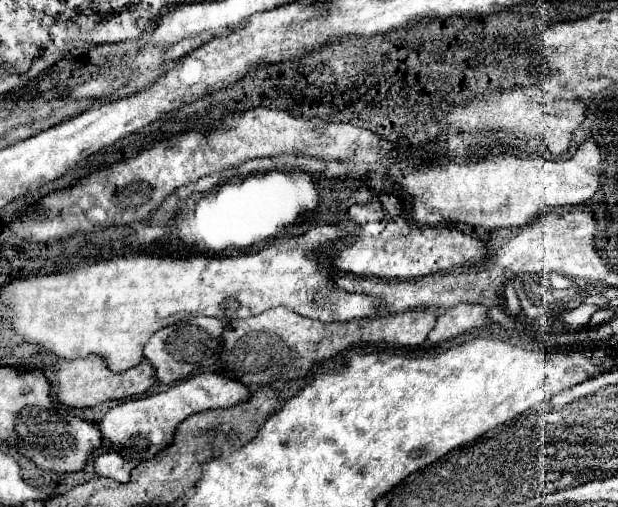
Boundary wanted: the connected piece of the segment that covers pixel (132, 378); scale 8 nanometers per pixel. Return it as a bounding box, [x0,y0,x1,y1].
[55,355,155,407]

